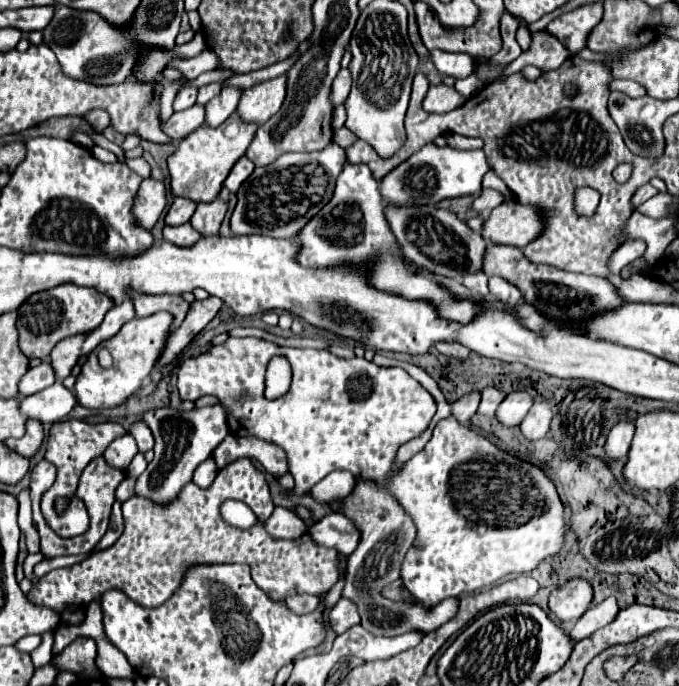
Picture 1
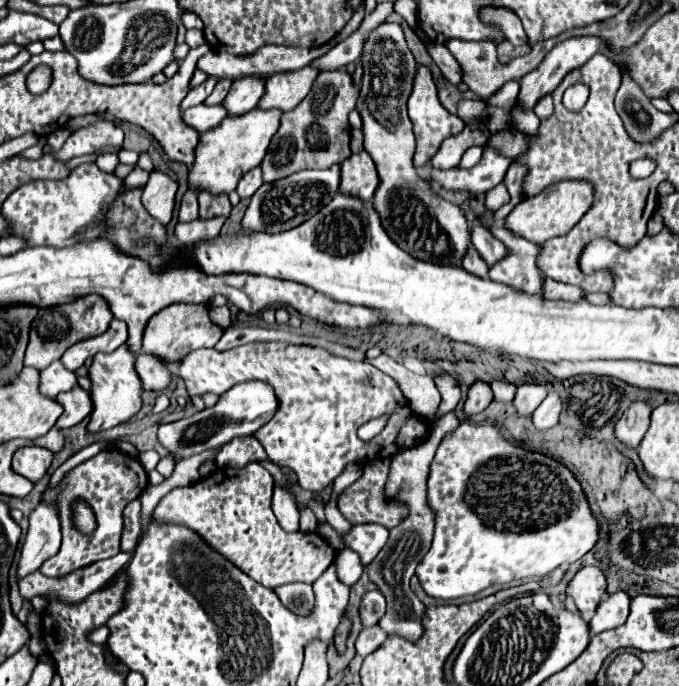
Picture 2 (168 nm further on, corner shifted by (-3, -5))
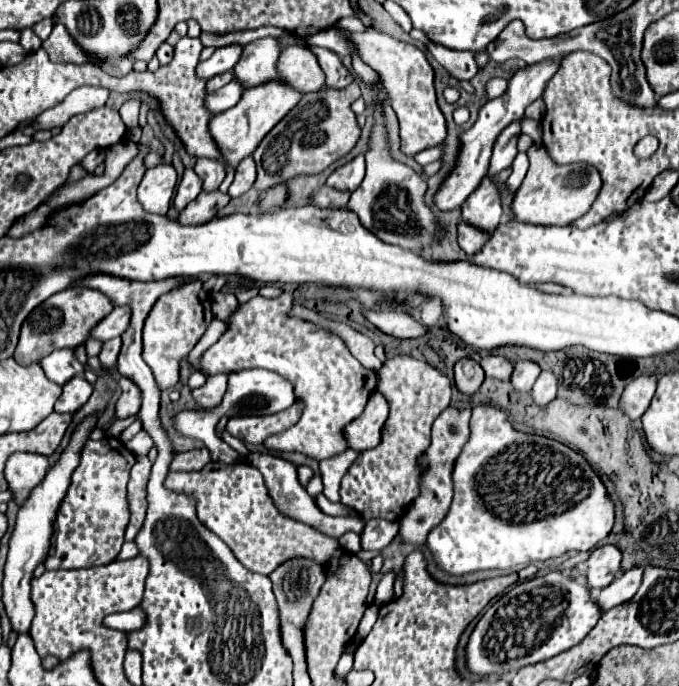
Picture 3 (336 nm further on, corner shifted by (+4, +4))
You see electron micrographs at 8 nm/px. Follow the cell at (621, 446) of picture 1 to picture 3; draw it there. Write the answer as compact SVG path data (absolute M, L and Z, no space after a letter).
M641 375L627 385L621 395L621 411L631 419L637 421L647 411L657 387L655 375Z

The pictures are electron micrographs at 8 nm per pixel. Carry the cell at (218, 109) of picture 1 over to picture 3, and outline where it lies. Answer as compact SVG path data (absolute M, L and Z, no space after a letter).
M273 37L253 41L243 47L241 59L233 67L235 79L245 85L245 89L269 83L277 73L277 57L281 49L277 49L277 41Z

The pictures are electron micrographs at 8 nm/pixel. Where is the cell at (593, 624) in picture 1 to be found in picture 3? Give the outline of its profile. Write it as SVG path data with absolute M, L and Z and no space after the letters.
M635 567L635 569L625 571L611 585L607 585L605 589L601 589L599 597L595 599L597 607L605 613L605 611L609 611L609 609L613 609L617 605L627 603L637 593L637 589L641 585L641 575L643 575L643 569L641 567Z

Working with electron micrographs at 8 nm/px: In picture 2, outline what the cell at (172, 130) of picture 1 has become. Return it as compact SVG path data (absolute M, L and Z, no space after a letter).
M198 104L194 108L184 110L184 122L188 126L192 126L194 130L200 132L208 132L214 126L218 126L224 118L228 116L228 110L224 110L222 104L216 106L206 106L206 104Z

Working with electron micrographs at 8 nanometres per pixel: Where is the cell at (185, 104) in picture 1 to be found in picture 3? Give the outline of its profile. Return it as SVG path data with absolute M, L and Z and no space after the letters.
M229 45L229 47L215 49L211 59L197 65L197 77L207 81L207 79L211 79L211 77L215 77L219 73L231 71L233 65L237 63L239 55L241 55L241 45Z

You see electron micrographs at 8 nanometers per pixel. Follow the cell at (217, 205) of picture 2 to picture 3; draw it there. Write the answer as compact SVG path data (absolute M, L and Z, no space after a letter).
M197 159L195 173L203 179L203 191L205 193L217 191L221 181L225 179L225 167L217 159Z

